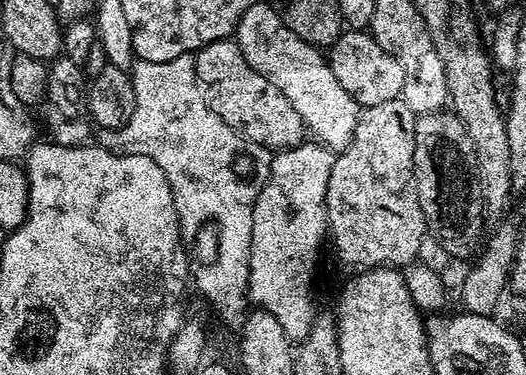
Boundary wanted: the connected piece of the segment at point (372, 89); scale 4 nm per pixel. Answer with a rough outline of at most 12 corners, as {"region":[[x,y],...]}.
{"region":[[365,30],[327,59],[361,108],[400,97],[403,66]]}

